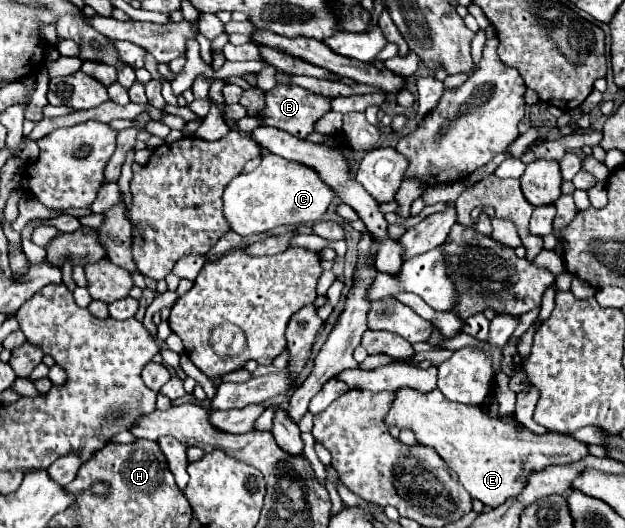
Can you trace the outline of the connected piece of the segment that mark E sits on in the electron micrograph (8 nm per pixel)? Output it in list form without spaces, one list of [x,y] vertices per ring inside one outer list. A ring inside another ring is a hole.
[[[400,387],[394,393],[392,407],[384,421],[388,427],[414,431],[418,443],[432,447],[458,475],[458,483],[470,493],[470,497],[480,499],[492,509],[506,499],[516,497],[534,469],[544,469],[554,463],[574,463],[590,453],[588,443],[570,435],[536,435],[528,429],[514,429],[502,419],[490,419],[476,405],[460,405],[446,399],[440,389],[422,393],[412,387]]]

